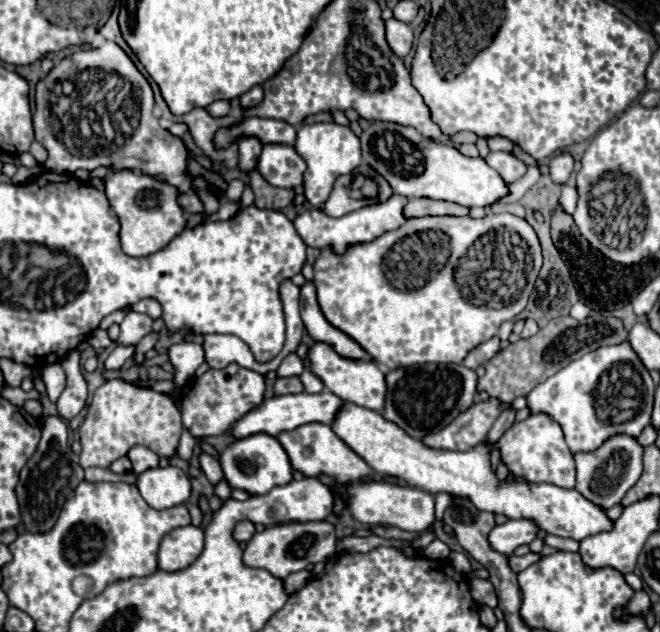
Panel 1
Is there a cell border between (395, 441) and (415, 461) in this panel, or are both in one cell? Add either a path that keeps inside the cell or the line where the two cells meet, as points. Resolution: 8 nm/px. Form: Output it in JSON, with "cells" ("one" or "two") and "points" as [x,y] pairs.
{"cells":"one","points":[[406,456]]}

